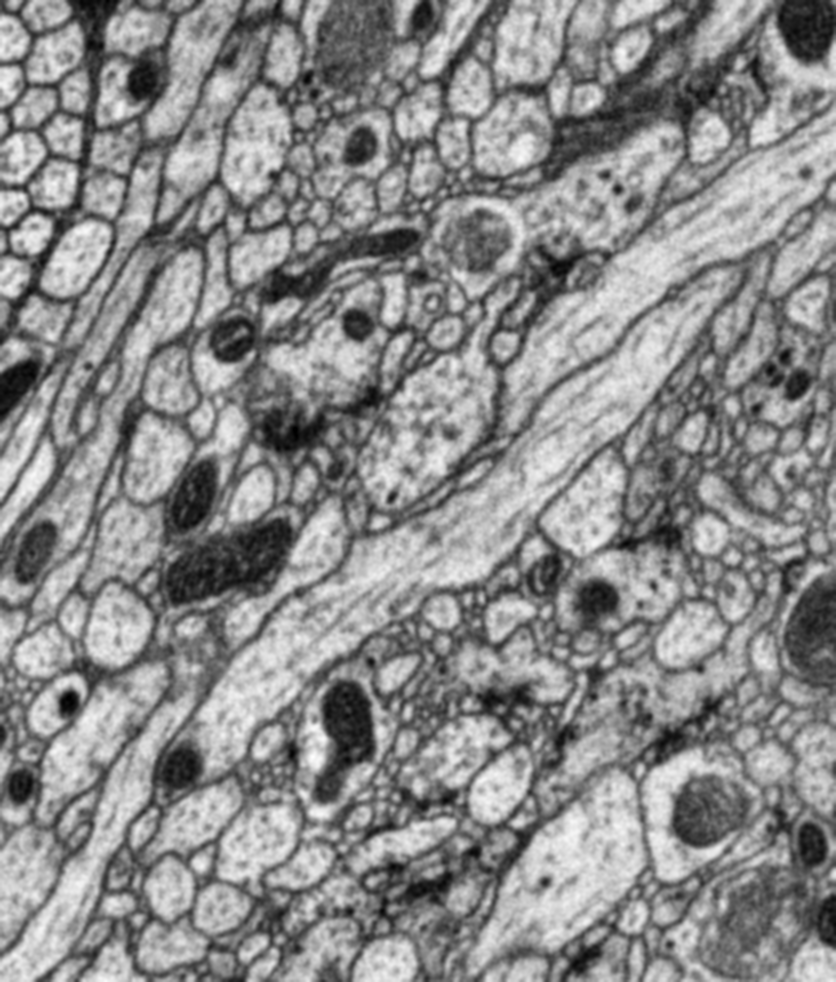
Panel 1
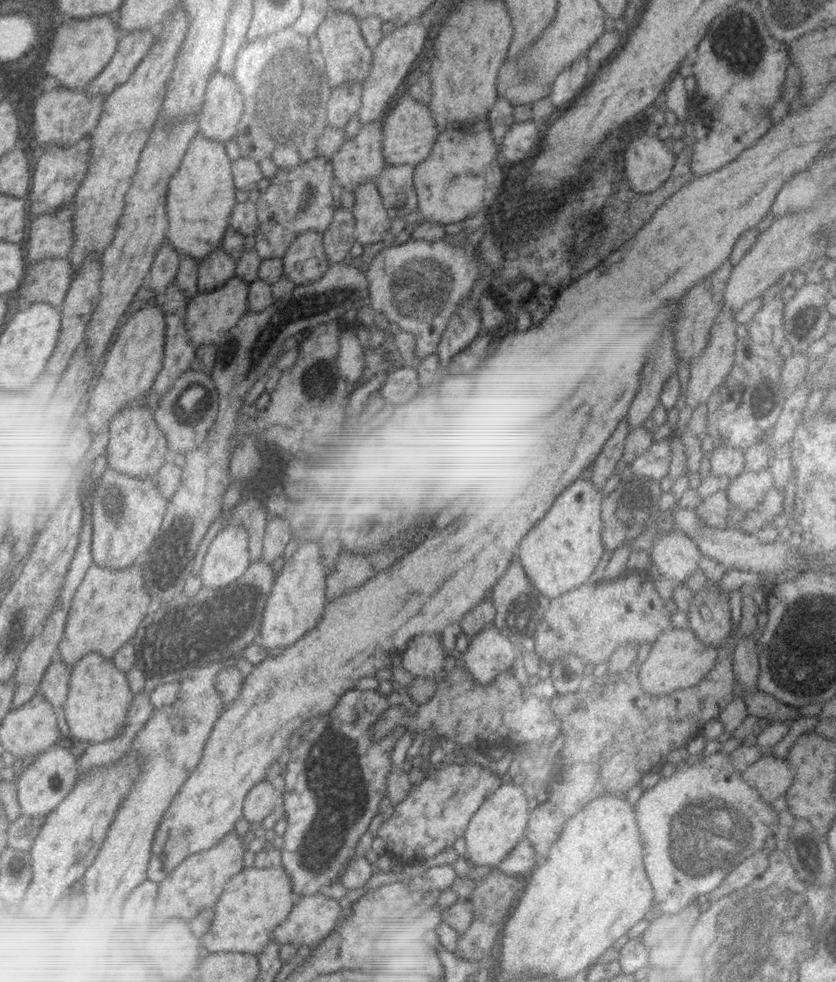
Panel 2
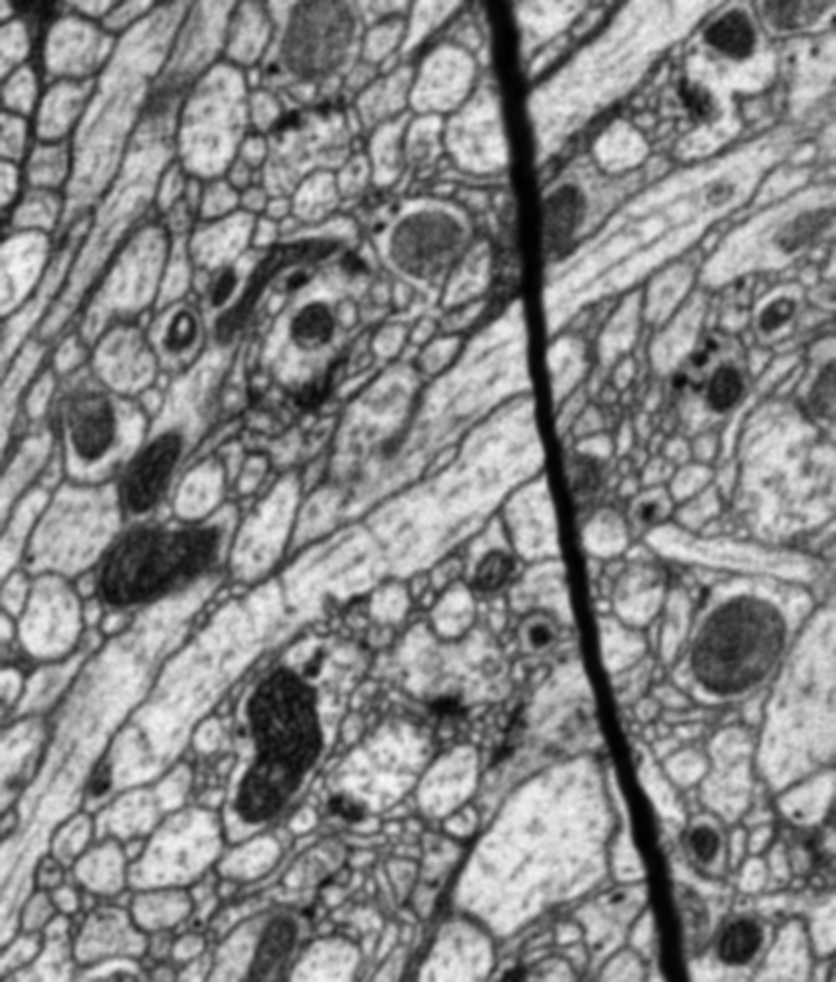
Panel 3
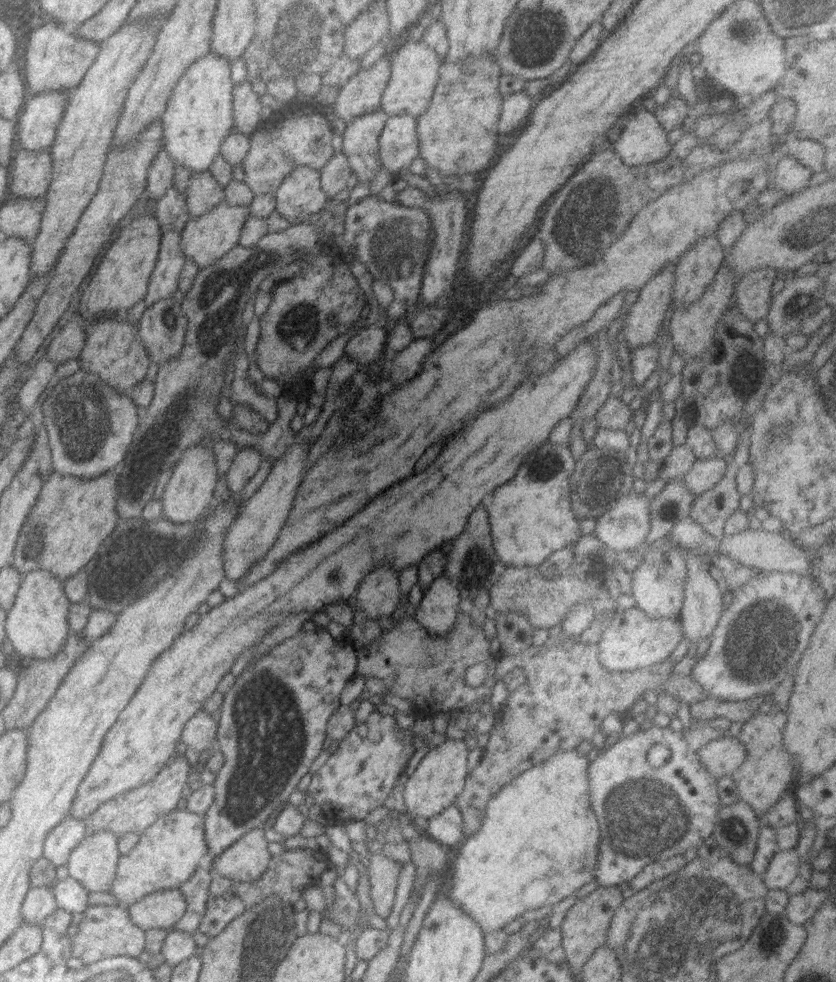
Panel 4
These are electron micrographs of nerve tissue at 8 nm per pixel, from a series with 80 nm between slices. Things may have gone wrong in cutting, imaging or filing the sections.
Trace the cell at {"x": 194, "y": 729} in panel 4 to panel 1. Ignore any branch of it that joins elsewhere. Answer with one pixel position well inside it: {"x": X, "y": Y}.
{"x": 271, "y": 740}

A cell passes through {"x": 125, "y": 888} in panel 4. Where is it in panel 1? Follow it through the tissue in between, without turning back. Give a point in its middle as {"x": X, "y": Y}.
{"x": 263, "y": 837}

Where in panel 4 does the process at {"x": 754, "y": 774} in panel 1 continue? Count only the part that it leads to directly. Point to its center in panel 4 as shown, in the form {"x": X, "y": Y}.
{"x": 722, "y": 757}

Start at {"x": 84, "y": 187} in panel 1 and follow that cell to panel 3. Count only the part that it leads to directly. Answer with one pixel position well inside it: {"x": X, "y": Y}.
{"x": 37, "y": 207}

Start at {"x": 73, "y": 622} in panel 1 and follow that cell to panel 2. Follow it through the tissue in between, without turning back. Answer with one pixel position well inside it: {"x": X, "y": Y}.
{"x": 54, "y": 687}

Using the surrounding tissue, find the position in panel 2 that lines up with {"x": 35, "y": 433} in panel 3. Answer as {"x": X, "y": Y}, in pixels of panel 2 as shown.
{"x": 58, "y": 513}

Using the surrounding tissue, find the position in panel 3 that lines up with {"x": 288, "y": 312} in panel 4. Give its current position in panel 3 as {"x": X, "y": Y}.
{"x": 300, "y": 310}

